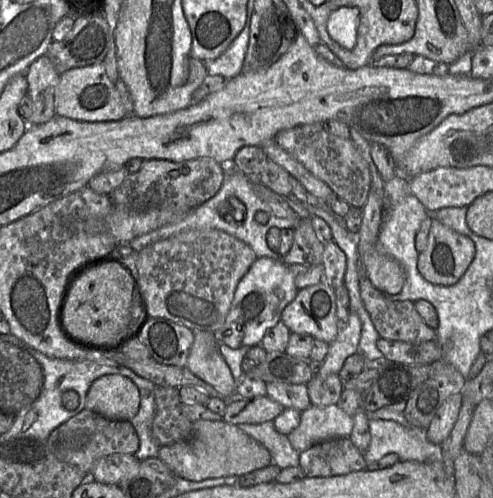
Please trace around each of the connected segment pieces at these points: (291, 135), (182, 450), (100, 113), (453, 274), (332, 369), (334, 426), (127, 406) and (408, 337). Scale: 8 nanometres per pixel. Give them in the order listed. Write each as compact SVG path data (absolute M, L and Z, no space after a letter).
M314 123L282 130L274 140L311 174L328 185L340 199L358 208L365 204L370 191L371 173L368 163L350 138L333 135L324 129L322 123Z
M223 420L194 422L192 438L161 447L158 458L177 477L196 482L212 478L243 476L272 464L271 454L263 444L237 426Z
M103 63L72 68L61 74L55 106L57 115L81 121L117 121L127 116L116 85L108 78Z
M431 218L431 223L427 245L418 255L418 271L432 284L454 285L472 262L475 244L435 218Z
M350 313L346 326L339 331L336 340L330 345L325 360L316 367L316 374L327 376L338 374L345 360L358 353L361 336L361 321L355 313Z
M338 404L326 407L312 406L302 411L299 426L289 435L292 446L299 452L303 452L311 446L333 438L349 437L353 429L353 417L346 414Z
M120 374L96 379L87 394L86 408L112 420L132 421L140 406L136 385Z
M366 277L359 279L359 293L364 308L382 339L410 344L437 340L436 330L424 322L414 308L413 302L391 299L388 295L375 288Z

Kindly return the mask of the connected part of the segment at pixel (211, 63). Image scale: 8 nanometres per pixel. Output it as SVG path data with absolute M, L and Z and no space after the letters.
M250 24L245 25L229 47L217 58L205 62L209 74L218 74L226 79L233 78L243 71L243 62L249 41Z

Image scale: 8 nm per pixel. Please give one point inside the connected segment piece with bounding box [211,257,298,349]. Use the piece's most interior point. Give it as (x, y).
(268, 287)

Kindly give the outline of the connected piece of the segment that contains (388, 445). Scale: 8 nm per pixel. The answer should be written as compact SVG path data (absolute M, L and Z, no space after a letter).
M370 420L371 440L364 452L366 464L395 453L401 461L443 463L440 445L431 443L425 431L402 426L394 421Z

